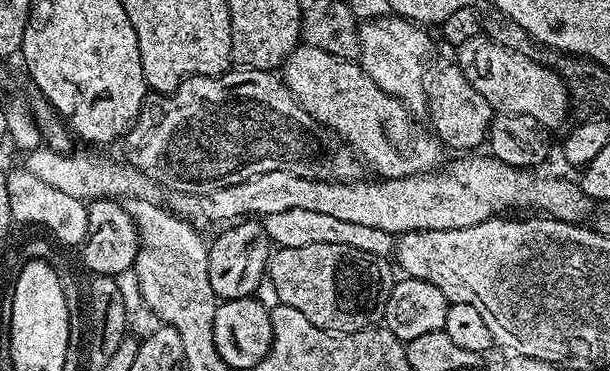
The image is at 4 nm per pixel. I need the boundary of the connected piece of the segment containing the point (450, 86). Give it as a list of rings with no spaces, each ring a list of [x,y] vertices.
[[[442,63],[441,68],[434,67],[427,80],[425,98],[427,101],[428,123],[438,140],[446,149],[465,148],[461,150],[477,150],[486,143],[489,124],[494,118],[493,107],[467,82],[463,70],[456,63]]]

